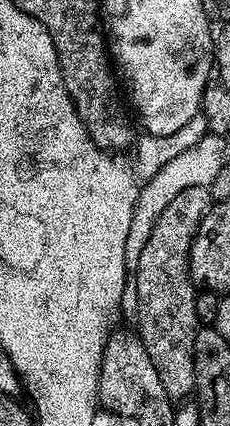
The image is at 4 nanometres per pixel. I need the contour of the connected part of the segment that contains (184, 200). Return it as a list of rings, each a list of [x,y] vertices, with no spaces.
[[[206,187],[185,188],[180,192],[171,204],[164,208],[154,226],[154,231],[148,237],[143,252],[139,257],[138,268],[135,271],[137,277],[137,322],[141,325],[139,337],[141,343],[147,348],[147,356],[151,364],[155,364],[155,372],[159,372],[159,380],[163,380],[163,388],[167,396],[174,400],[185,400],[195,390],[195,364],[193,363],[193,349],[195,348],[195,336],[199,329],[197,313],[195,312],[195,300],[198,291],[193,285],[189,275],[189,249],[193,243],[193,237],[201,227],[201,221],[211,205],[211,195]]]

